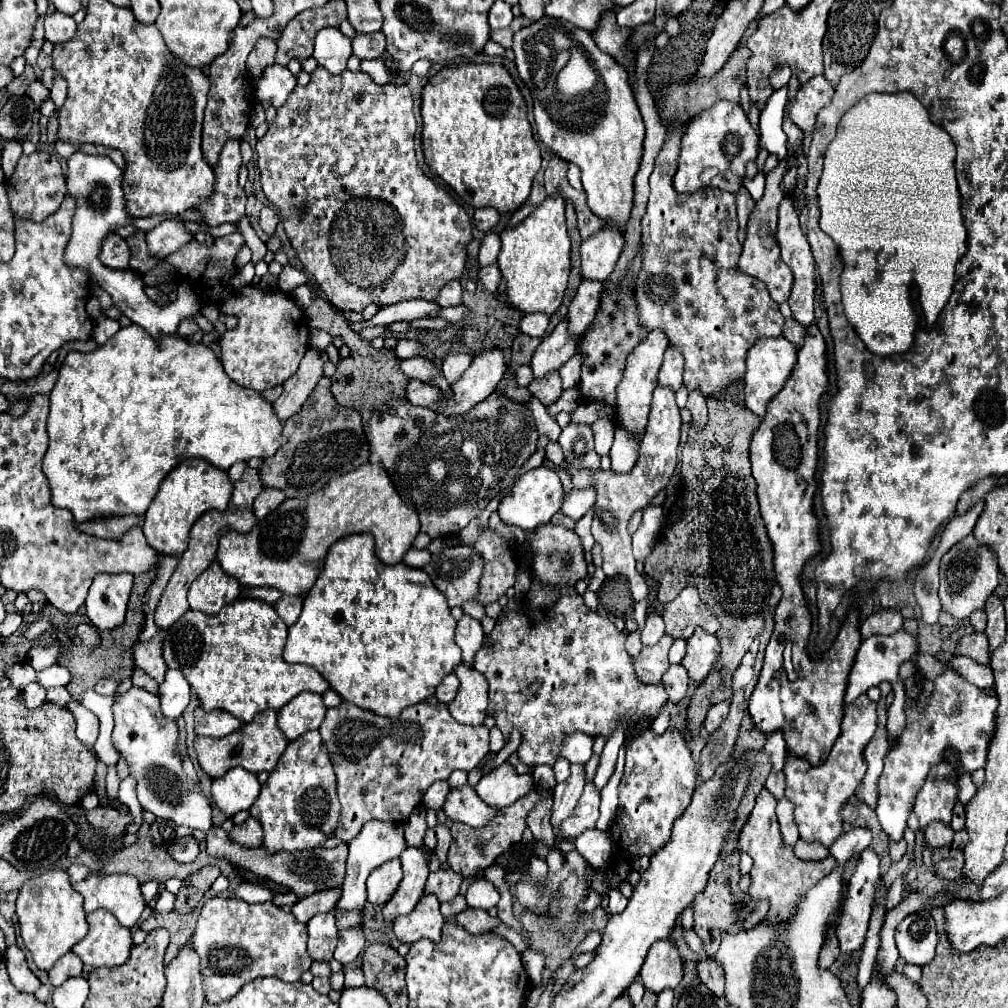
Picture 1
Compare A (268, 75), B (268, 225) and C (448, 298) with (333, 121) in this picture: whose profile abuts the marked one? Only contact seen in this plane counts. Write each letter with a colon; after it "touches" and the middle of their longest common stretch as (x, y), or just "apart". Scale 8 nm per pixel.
A: touches (288, 97)
B: touches (277, 211)
C: touches (446, 284)

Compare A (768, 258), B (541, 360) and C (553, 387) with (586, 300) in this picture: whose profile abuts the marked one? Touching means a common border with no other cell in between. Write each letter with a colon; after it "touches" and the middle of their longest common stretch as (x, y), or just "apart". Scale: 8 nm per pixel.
A: apart
B: touches (569, 332)
C: apart

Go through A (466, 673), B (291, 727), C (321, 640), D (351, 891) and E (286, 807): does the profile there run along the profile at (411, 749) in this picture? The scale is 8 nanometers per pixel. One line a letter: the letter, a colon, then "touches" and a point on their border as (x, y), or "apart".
A: touches (461, 722)
B: touches (322, 719)
C: touches (379, 714)
D: touches (376, 820)
E: touches (335, 780)

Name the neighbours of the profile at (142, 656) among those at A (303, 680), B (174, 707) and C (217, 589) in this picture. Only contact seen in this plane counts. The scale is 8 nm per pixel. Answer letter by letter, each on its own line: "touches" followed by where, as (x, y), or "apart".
A: touches (162, 651)
B: touches (164, 676)
C: apart

